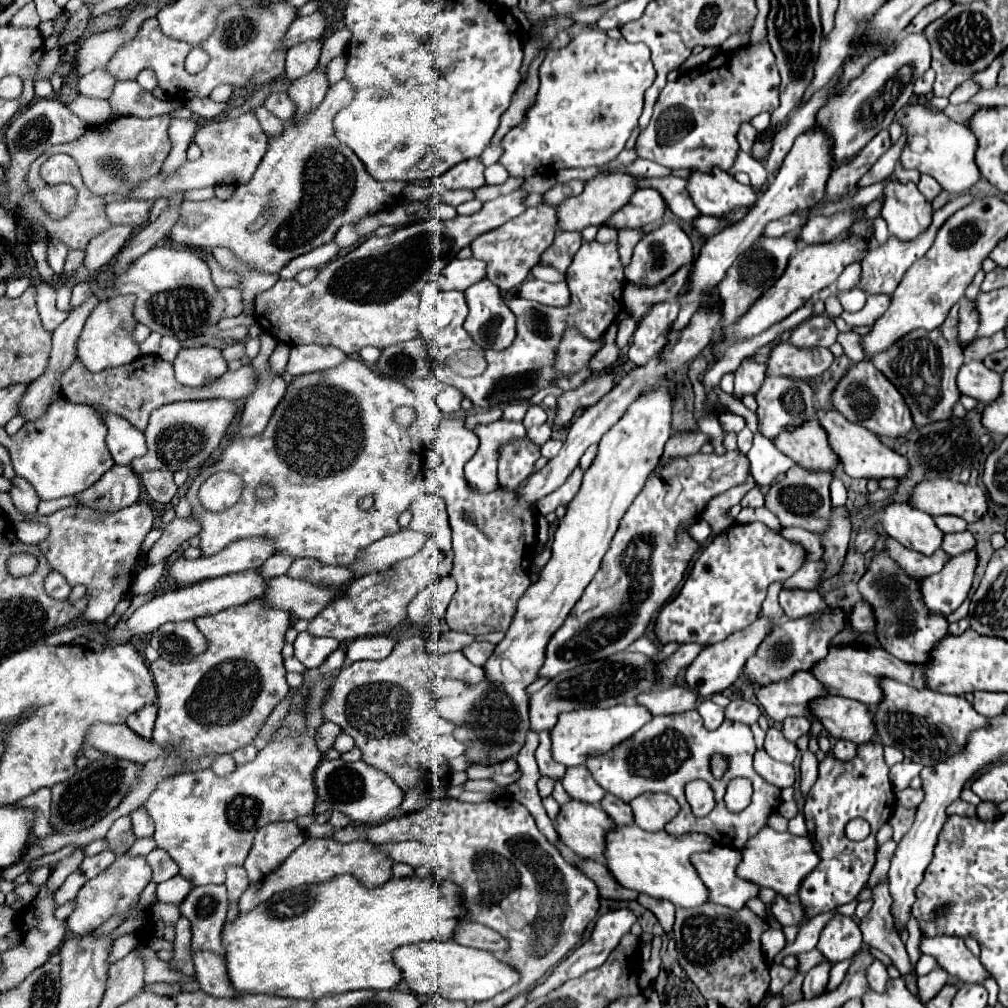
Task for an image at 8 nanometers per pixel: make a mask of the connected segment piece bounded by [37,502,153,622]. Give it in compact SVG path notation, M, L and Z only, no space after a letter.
M137 502L115 514L99 514L91 508L69 506L51 516L37 516L37 522L43 522L51 528L51 534L39 544L39 548L53 570L61 572L71 586L87 586L89 604L81 618L89 622L107 620L117 602L129 592L135 578L133 564L141 552L145 534L153 526L151 508L143 502Z

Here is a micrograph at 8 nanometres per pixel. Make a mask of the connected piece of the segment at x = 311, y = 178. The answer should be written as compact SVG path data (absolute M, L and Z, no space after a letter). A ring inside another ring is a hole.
M347 80L331 86L321 106L305 122L285 122L283 134L269 140L267 154L251 182L237 186L229 200L185 200L181 216L167 234L167 240L201 250L225 246L257 270L279 272L289 260L331 242L341 226L357 224L361 218L385 210L385 202L393 196L397 200L407 182L373 180L351 148L337 140L331 122L351 100L353 86ZM263 212L269 212L267 224L257 232L249 232L247 228Z

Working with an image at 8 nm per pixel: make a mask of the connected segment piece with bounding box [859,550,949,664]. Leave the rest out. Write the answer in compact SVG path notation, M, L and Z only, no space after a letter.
M885 550L873 558L869 570L859 580L859 594L875 610L875 618L879 622L877 640L889 654L903 662L927 664L931 648L935 648L935 644L939 644L939 640L943 640L949 634L947 620L939 614L933 616L933 612L925 608L919 594L919 582L909 580L909 576L891 560L891 556Z

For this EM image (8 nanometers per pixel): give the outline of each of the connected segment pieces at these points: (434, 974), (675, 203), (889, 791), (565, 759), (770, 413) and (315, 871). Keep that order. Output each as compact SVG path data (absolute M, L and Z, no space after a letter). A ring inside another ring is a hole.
M419 942L399 946L391 952L407 986L421 996L437 994L445 1000L463 1000L467 1004L489 1000L519 980L517 970L485 950L461 946L455 942Z
M677 176L643 178L637 182L637 188L639 190L641 188L655 188L663 196L667 208L675 216L683 218L685 222L691 222L699 214L699 210L695 208L695 204L691 202L691 196L687 192L687 180L683 180L683 178L677 178Z
M881 744L859 746L857 756L851 762L835 760L835 756L831 754L827 754L819 762L819 778L807 794L803 808L807 828L811 832L809 836L821 856L819 866L803 880L799 890L803 910L809 918L823 912L833 912L837 906L855 900L857 894L863 890L875 866L875 836L879 828L891 818L893 802L895 794L889 782L889 766L883 760ZM853 818L865 818L871 824L869 838L853 842L845 836L845 824Z
M619 704L613 708L581 708L579 712L565 712L559 716L555 728L549 730L551 736L551 756L555 762L565 766L585 764L588 757L609 752L615 744L627 740L653 716L639 704Z
M769 376L765 378L761 390L755 394L759 408L757 408L757 422L759 432L769 438L771 442L785 430L795 430L799 424L817 418L817 402L815 390L805 380L793 380L785 376Z
M307 838L305 844L301 844L271 876L265 876L263 880L249 884L249 888L239 898L239 912L249 912L257 904L269 900L277 890L289 890L297 888L301 884L321 884L329 882L331 878L339 874L351 874L359 882L363 882L367 888L377 888L383 882L391 880L391 866L393 860L387 858L381 850L377 850L371 842L335 842L331 838Z

